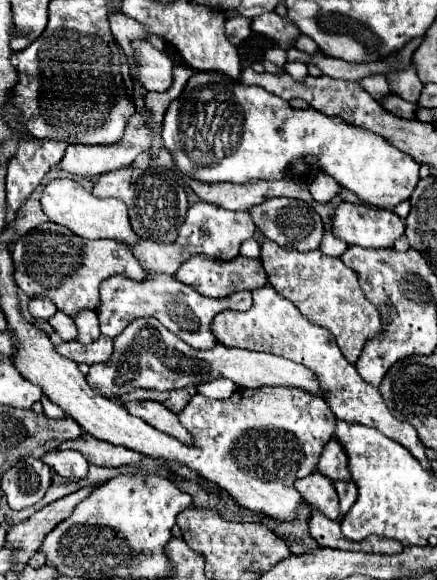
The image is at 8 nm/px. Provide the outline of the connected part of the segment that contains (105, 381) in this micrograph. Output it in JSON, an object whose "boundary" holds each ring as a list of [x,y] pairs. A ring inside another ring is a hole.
{"boundary":[[[138,318],[132,320],[122,334],[114,338],[116,354],[106,364],[92,364],[88,372],[88,384],[94,390],[100,390],[104,396],[114,398],[136,388],[148,390],[176,390],[184,386],[200,386],[214,378],[230,378],[240,388],[262,388],[262,386],[288,386],[300,388],[314,396],[324,398],[316,374],[292,360],[268,354],[252,352],[242,348],[228,348],[216,344],[212,350],[196,350],[182,342],[176,334],[164,328],[156,318]]]}

